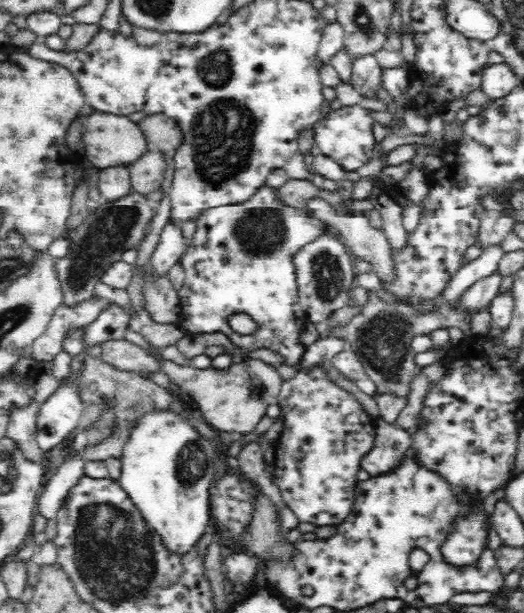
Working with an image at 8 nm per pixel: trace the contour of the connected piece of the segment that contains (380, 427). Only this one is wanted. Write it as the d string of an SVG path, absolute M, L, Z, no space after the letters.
M381 418L377 420L374 446L361 459L361 468L373 476L401 467L414 442L411 434L397 424L390 424Z

